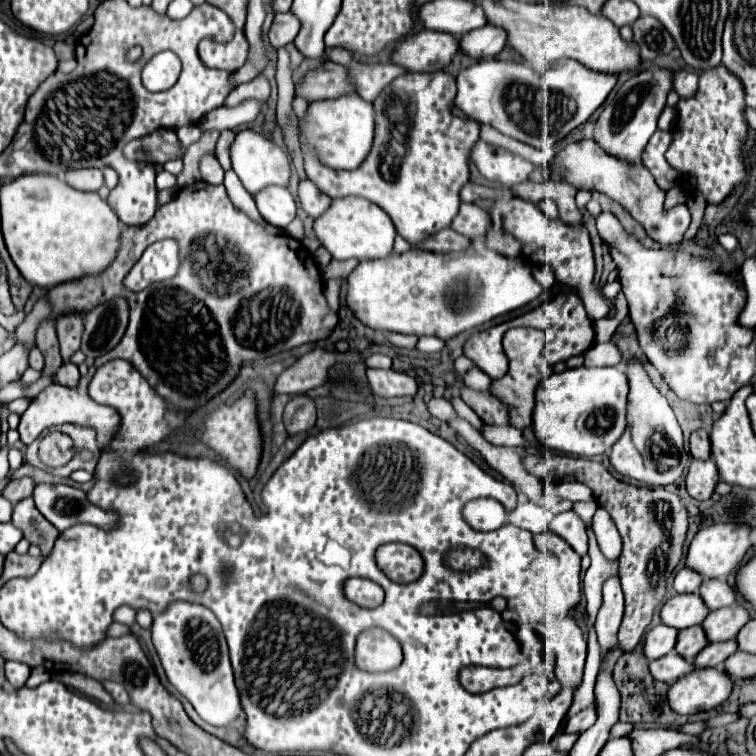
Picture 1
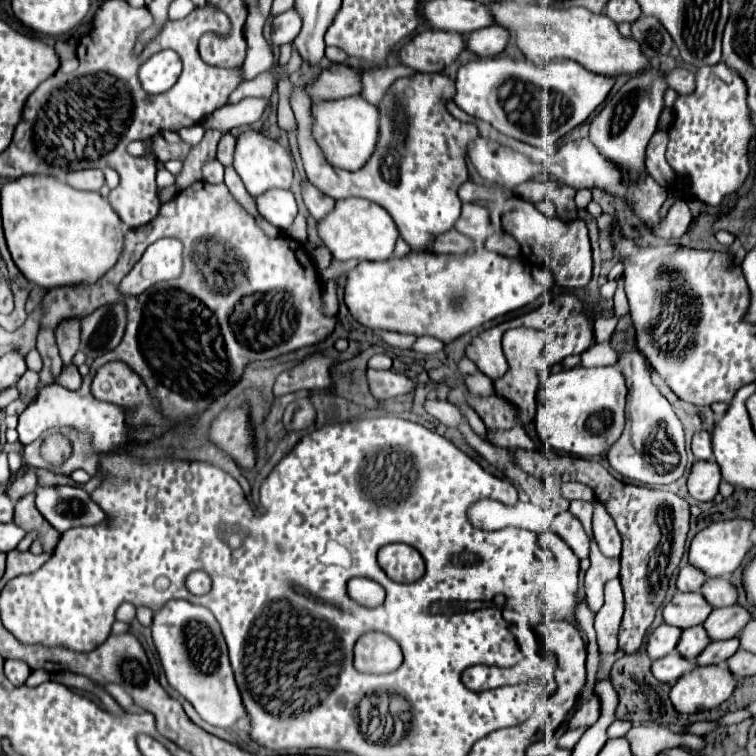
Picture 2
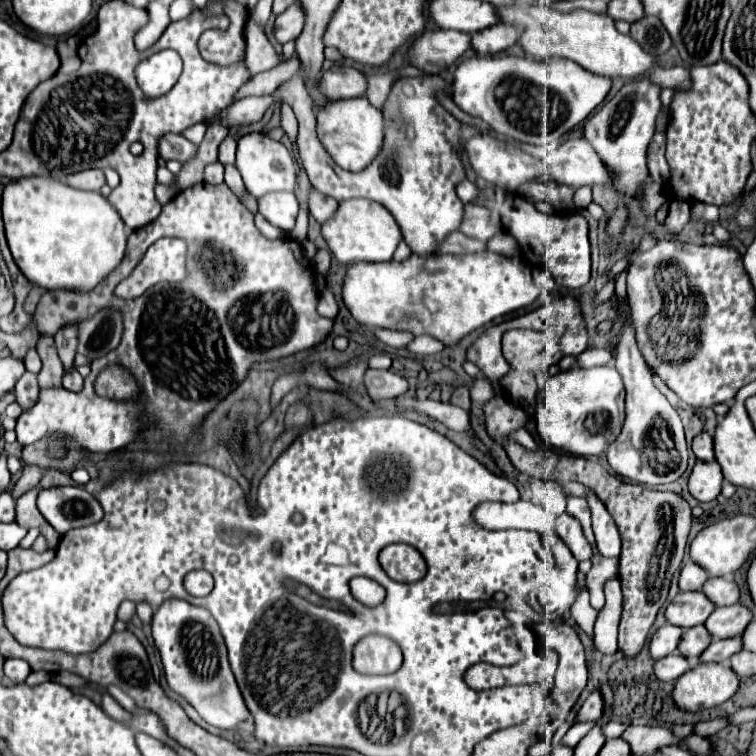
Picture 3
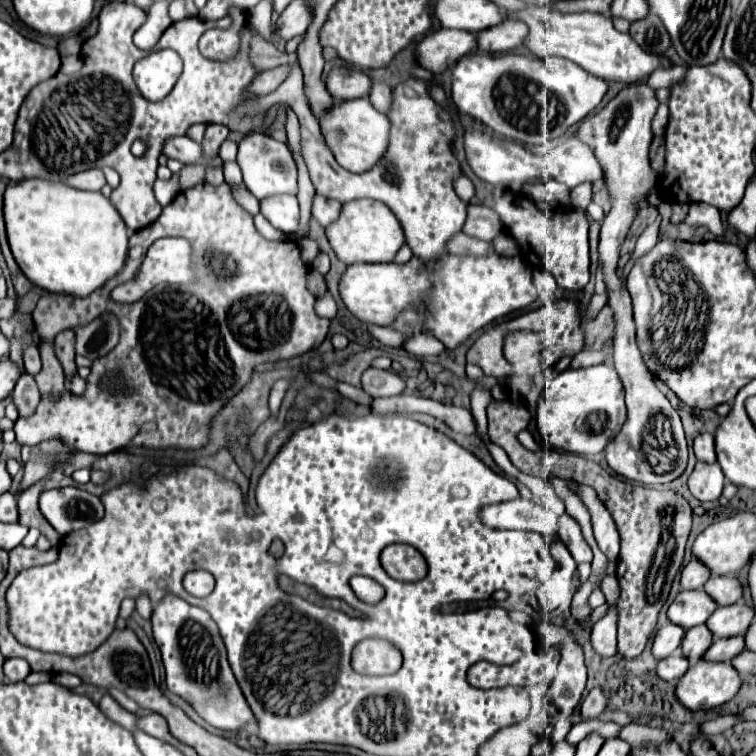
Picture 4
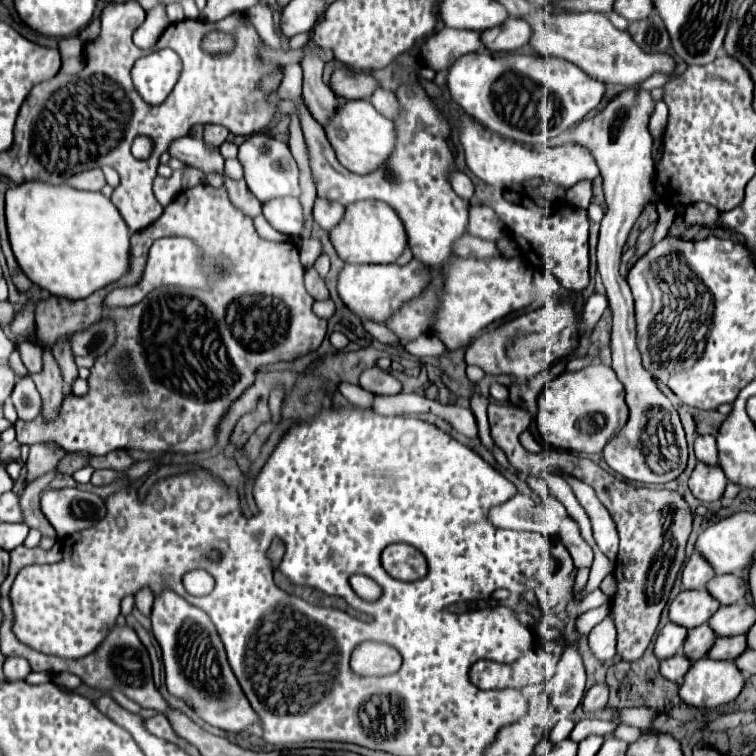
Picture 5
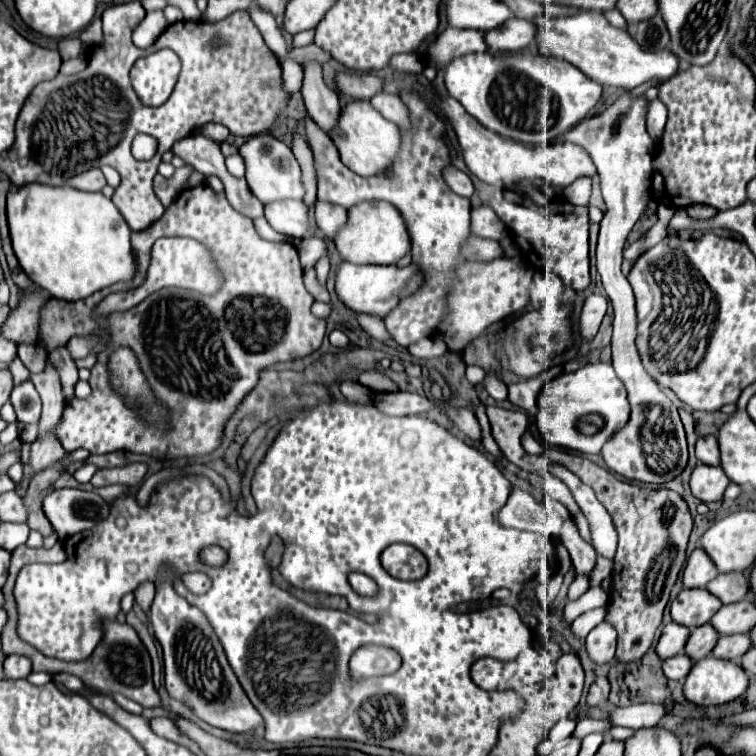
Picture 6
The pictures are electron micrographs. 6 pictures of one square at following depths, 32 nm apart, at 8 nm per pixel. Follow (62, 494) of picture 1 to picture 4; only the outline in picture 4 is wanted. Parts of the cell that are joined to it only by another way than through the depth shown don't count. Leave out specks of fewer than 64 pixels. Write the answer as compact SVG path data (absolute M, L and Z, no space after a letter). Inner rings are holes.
M60 488L44 490L40 494L40 512L60 536L66 536L68 532L86 528L88 524L104 518L104 504L90 492Z

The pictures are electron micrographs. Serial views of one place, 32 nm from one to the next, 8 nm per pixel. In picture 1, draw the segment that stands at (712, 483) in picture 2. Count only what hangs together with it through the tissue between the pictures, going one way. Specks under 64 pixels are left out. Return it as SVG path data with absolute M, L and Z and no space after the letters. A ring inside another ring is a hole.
M694 460L686 476L686 490L694 500L710 500L718 482L720 474L712 460Z

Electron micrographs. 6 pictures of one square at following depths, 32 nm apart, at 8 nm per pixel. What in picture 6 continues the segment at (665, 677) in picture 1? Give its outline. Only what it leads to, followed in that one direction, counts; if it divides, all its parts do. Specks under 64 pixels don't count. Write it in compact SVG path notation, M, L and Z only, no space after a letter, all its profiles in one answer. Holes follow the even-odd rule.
M678 654L678 656L672 656L668 660L664 660L664 674L670 678L670 680L678 680L678 682L684 682L688 672L692 670L692 658L688 654Z

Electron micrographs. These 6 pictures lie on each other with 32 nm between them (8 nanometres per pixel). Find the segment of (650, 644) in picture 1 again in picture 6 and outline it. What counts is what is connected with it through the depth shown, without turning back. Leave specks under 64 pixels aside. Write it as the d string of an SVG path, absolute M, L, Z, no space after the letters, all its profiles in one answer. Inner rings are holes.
M670 622L664 626L662 630L662 636L658 640L658 646L656 646L656 652L666 660L666 658L672 658L680 652L684 652L684 646L690 638L690 628L686 626L680 626L676 622Z

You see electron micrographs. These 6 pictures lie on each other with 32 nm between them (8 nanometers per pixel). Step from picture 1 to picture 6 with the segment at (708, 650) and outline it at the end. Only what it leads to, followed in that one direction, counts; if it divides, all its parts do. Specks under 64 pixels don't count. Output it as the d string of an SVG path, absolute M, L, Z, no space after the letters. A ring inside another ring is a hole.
M734 634L734 636L720 636L714 656L716 658L726 658L726 660L740 660L748 650L752 648L750 634Z

